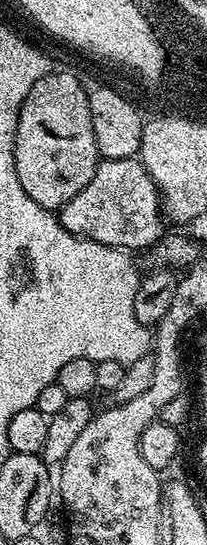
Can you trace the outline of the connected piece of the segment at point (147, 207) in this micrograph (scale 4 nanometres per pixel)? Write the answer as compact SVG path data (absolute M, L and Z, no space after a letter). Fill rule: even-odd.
M138 158L100 159L93 178L89 178L89 186L85 186L81 194L73 194L73 198L58 209L57 219L69 234L124 250L150 249L152 244L159 243L165 232L159 189Z

